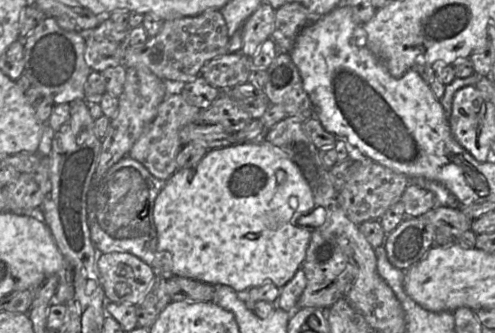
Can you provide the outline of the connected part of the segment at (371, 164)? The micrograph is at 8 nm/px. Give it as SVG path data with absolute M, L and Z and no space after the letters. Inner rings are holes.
M347 142L346 147L353 164L348 172L348 180L339 192L338 202L348 219L358 226L369 220L379 220L392 205L401 200L409 185L409 178L362 155Z

